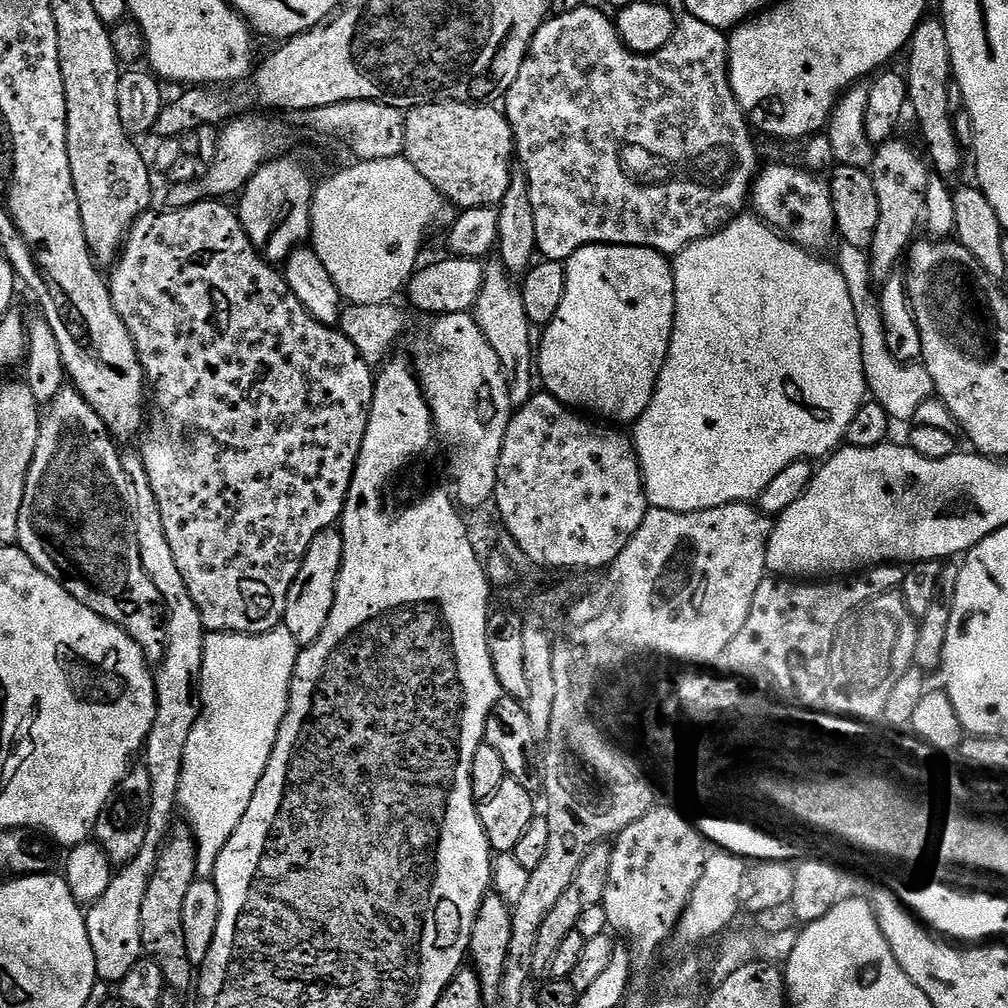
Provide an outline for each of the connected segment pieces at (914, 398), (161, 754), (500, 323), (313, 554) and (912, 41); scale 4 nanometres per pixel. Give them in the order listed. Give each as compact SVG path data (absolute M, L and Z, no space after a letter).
M741 214L714 235L688 244L675 257L672 273L676 287L676 317L670 350L660 371L654 394L650 398L650 406L646 406L646 410L634 425L634 443L640 459L640 469L644 475L644 492L648 495L651 507L675 512L697 512L727 504L752 502L763 494L766 486L774 482L774 478L778 478L778 474L782 474L782 470L786 470L786 466L799 460L808 460L813 458L812 456L827 457L841 447L842 441L847 437L850 422L854 422L854 414L865 404L869 395L866 385L848 384L848 339L852 336L852 324L848 321L848 298L854 310L856 328L860 336L860 360L866 382L872 392L871 397L883 406L889 419L896 422L911 421L922 402L933 397L935 393L933 379L924 366L918 362L909 365L900 364L890 354L867 251L850 246L844 241L837 246L839 246L836 254L838 269L830 261L820 260L824 258L798 247L793 240L787 240L776 229L769 228L759 216Z
M125 451L122 459L132 483L132 513L138 554L150 582L154 582L166 605L168 645L159 665L160 672L158 668L155 673L158 714L154 718L154 726L150 726L142 753L142 767L150 774L150 826L146 826L146 842L136 857L113 875L106 894L90 905L84 917L86 930L90 934L90 946L94 950L97 977L112 986L119 985L120 980L126 978L126 974L130 974L130 970L134 970L136 963L145 955L142 902L146 899L146 888L150 886L160 849L174 827L172 819L178 816L186 742L190 742L190 730L194 730L204 706L200 697L200 683L206 635L202 614L198 614L198 606L194 606L194 598L190 598L190 590L186 590L186 582L182 582L182 574L174 562L166 529L162 526L162 510L158 510L158 498L154 498L154 490L150 490L143 455L139 451Z
M500 262L492 265L489 263L485 267L482 294L478 294L474 315L490 346L494 346L498 362L502 362L502 370L510 390L510 402L513 406L525 404L534 394L534 344L533 341L532 344L528 341L530 325L526 310L522 306L522 294L517 281Z
M335 527L316 534L306 552L306 558L303 559L303 564L299 568L298 577L291 584L290 594L287 595L286 610L282 621L283 627L296 640L299 647L305 648L314 643L318 634L325 628L336 597L336 584L340 576L343 554L344 539L339 529Z
M925 18L921 20L914 34L908 40L906 57L908 56L908 100L912 103L912 112L916 115L916 124L920 127L920 136L924 139L923 151L931 171L945 178L952 178L960 172L966 160L966 152L955 134L954 107L950 85L952 79L952 63L950 62L950 46L946 42L946 30L943 19Z

